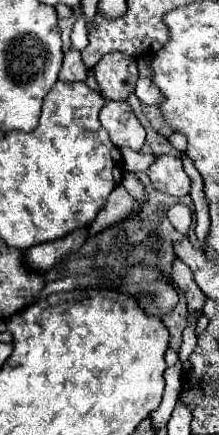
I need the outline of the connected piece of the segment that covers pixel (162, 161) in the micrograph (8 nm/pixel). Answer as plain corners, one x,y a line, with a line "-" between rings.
154,155
154,163
146,169
152,185
174,197
190,193
190,179
182,169
182,161
172,155

